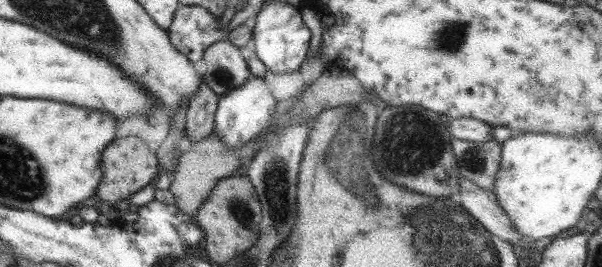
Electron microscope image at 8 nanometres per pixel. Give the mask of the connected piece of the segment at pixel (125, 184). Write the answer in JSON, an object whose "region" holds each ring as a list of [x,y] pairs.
{"region":[[[133,136],[113,140],[107,146],[107,150],[103,150],[103,154],[101,154],[101,168],[103,168],[103,178],[101,178],[95,194],[99,196],[99,200],[109,202],[109,204],[126,200],[131,194],[135,194],[137,190],[147,186],[161,170],[156,153],[149,151],[147,145],[140,138],[133,138]]]}

